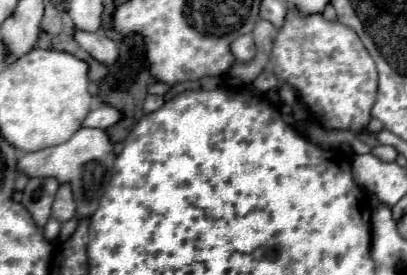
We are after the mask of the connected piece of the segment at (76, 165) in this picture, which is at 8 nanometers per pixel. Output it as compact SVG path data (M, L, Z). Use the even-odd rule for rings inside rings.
M88 127L78 129L72 135L72 139L68 139L66 143L60 143L56 147L46 147L42 151L20 155L18 169L22 173L26 173L28 177L32 177L32 175L52 175L52 177L60 179L60 183L68 181L72 185L78 209L76 209L76 217L72 217L70 221L66 221L62 225L60 241L64 241L72 235L72 231L76 229L80 219L92 217L92 211L96 211L96 207L98 207L98 203L104 195L104 189L108 185L108 179L112 177L114 159L116 159L116 155L114 155L114 147L112 147L112 141L110 141L108 133L100 131L100 129L88 129ZM90 161L92 161L92 165L90 165Z

